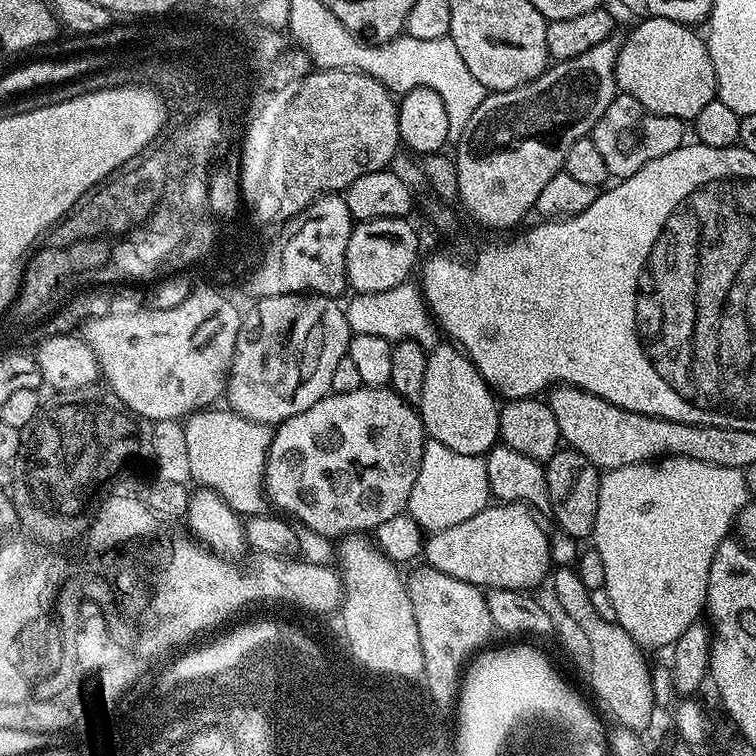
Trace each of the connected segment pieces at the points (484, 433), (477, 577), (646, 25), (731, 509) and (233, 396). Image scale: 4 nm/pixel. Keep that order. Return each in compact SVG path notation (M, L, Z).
M437 343L437 348L428 352L426 378L422 381L422 394L418 401L420 421L431 439L442 442L451 450L484 456L497 443L500 434L497 397L468 355L455 343L443 343Z
M493 503L464 522L440 531L433 531L425 539L423 559L428 559L425 561L429 567L450 574L450 578L470 582L481 590L491 588L532 590L535 584L542 583L544 579L545 583L549 579L550 569L553 567L549 544L550 532L536 521L536 517L538 517L537 513L527 504Z
M649 16L637 24L620 45L615 71L617 89L642 102L655 116L695 121L698 110L717 99L716 75L705 37L701 33L699 36L695 27L661 16Z
M689 456L609 468L601 475L594 547L601 555L605 571L602 592L608 595L615 622L642 649L671 649L676 640L701 619L708 598L714 550L718 550L723 540L729 539L737 516L749 503L746 478L741 469L698 462Z
M286 294L285 296L262 296L255 301L249 312L243 313L240 333L232 370L226 389L227 407L239 416L250 418L259 424L281 424L283 420L294 418L314 406L330 392L330 378L338 362L348 355L348 344L353 338L346 314L339 299L315 294Z

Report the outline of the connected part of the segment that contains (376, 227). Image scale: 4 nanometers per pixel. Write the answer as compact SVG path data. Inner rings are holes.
M374 218L361 220L350 234L350 242L346 246L346 272L348 288L353 293L381 292L394 290L394 286L405 283L412 272L412 267L421 259L420 240L412 229L411 219Z

